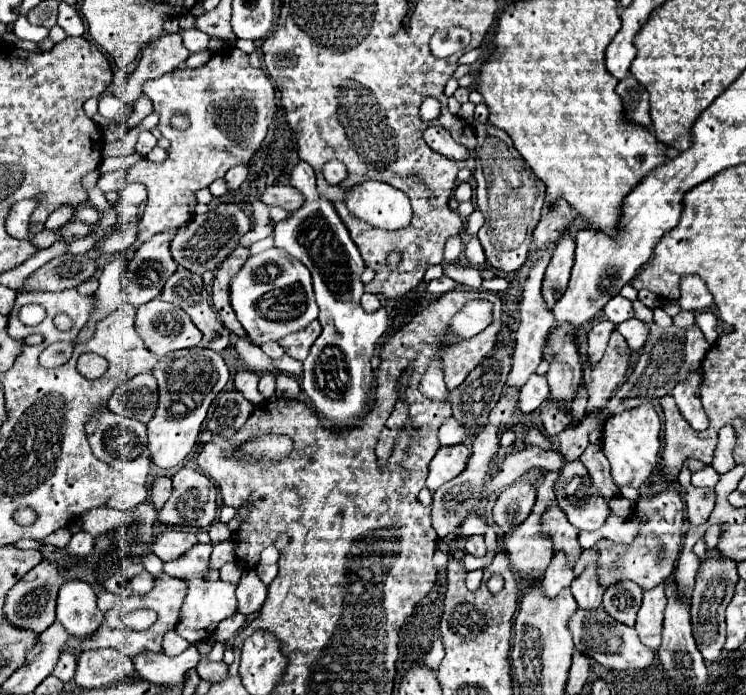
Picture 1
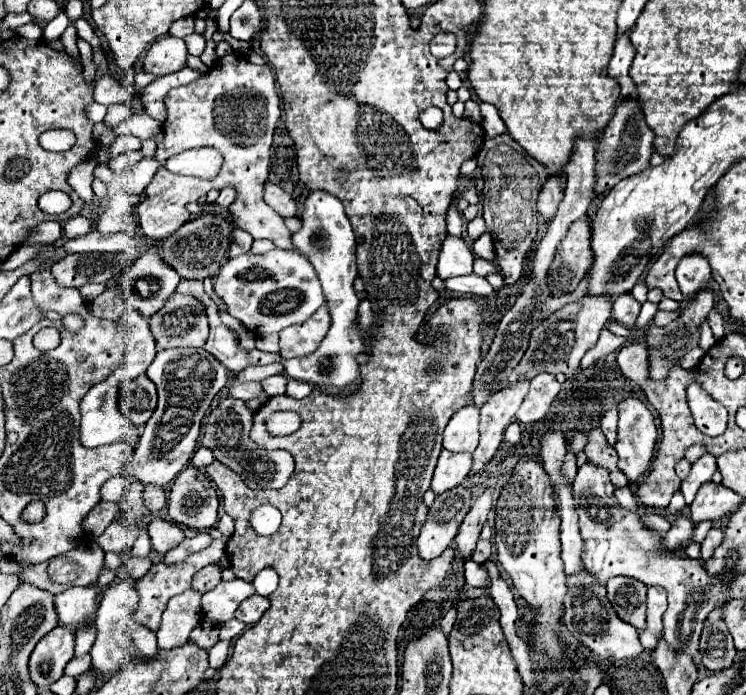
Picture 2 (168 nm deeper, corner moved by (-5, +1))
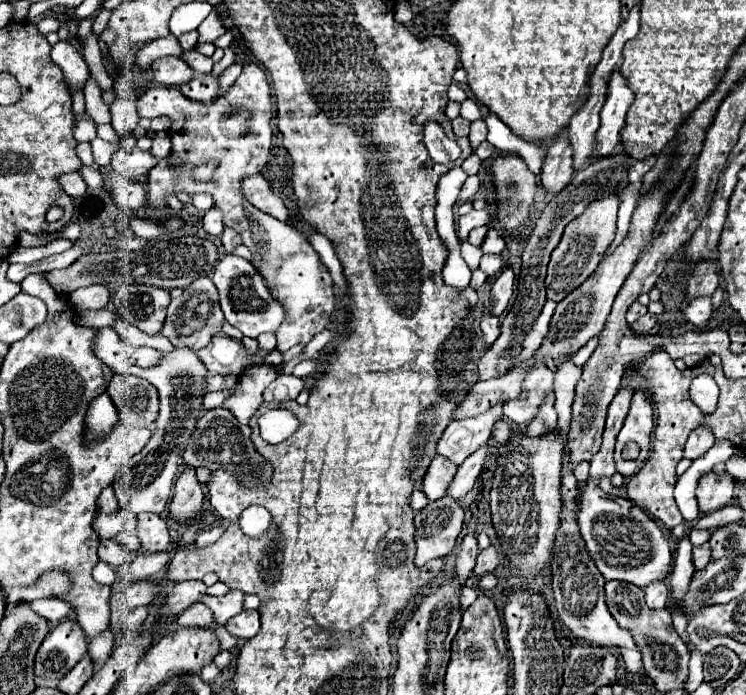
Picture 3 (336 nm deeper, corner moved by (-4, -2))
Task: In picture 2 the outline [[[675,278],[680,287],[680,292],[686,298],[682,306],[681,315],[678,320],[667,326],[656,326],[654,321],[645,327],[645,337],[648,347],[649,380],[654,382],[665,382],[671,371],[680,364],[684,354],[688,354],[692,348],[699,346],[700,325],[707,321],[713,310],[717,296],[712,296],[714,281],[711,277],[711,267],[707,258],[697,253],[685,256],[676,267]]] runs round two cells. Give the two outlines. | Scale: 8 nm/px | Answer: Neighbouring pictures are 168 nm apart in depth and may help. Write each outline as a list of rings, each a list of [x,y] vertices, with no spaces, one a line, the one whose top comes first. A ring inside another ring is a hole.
[[[697,253],[685,256],[676,267],[675,278],[686,300],[695,299],[699,292],[713,286],[707,258]]]
[[[714,286],[699,292],[695,299],[689,299],[682,306],[681,315],[678,320],[667,326],[656,326],[654,321],[649,322],[645,327],[645,337],[648,347],[649,380],[654,382],[665,382],[671,371],[680,364],[684,354],[688,354],[692,348],[699,346],[700,325],[707,321],[710,312],[713,310],[717,296],[712,296]]]

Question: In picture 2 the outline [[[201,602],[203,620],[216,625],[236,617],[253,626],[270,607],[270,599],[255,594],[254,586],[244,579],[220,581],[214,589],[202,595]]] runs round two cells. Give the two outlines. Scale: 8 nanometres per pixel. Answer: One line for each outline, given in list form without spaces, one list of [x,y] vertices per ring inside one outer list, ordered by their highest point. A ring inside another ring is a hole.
[[[244,579],[220,581],[201,598],[203,620],[222,625],[235,618],[236,609],[255,593],[251,582]]]
[[[255,594],[240,603],[236,609],[235,617],[248,626],[253,626],[262,618],[262,615],[269,610],[270,599],[268,597]]]

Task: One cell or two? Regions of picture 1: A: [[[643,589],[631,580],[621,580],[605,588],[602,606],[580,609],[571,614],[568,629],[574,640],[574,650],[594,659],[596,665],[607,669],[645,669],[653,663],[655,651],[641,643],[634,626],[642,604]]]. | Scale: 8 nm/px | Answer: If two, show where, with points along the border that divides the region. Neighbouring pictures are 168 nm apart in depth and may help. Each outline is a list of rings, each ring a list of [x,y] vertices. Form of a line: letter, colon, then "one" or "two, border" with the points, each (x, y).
A: two, border (602, 605), (615, 619), (633, 627)

